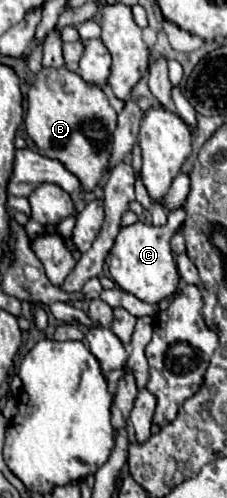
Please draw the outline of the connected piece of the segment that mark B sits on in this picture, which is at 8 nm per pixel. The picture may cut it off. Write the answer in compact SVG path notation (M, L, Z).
M41 68L29 88L27 104L25 130L39 150L77 176L85 192L101 188L107 180L113 132L117 128L117 114L103 90L87 86L79 74L67 68Z

